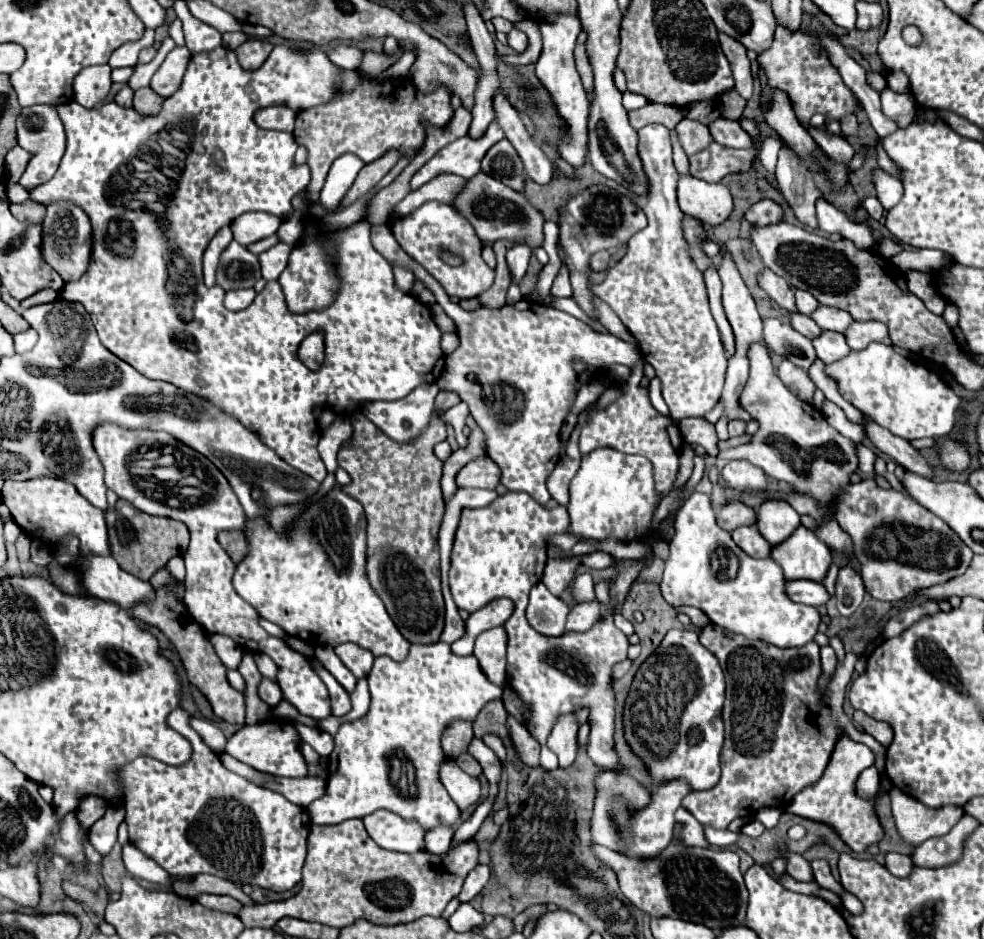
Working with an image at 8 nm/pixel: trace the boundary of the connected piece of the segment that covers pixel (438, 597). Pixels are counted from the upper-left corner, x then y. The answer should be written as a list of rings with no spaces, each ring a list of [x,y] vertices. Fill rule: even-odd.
[[[364,414],[352,418],[354,434],[352,446],[338,452],[338,464],[352,476],[352,484],[342,486],[346,494],[364,506],[368,520],[368,580],[376,594],[386,604],[386,610],[402,636],[410,644],[436,642],[444,628],[444,600],[440,592],[440,550],[438,550],[438,530],[444,518],[444,500],[440,490],[442,462],[434,458],[432,448],[446,440],[446,426],[432,414],[432,422],[424,434],[420,434],[410,444],[392,442],[380,428],[376,428]]]

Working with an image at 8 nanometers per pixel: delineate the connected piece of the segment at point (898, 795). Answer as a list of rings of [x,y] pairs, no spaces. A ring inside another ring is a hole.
[[[892,788],[888,794],[892,800],[892,816],[896,822],[896,830],[900,838],[914,848],[932,836],[948,834],[950,828],[964,814],[964,810],[958,806],[926,810],[916,798],[910,798],[910,794],[904,794],[898,788]]]

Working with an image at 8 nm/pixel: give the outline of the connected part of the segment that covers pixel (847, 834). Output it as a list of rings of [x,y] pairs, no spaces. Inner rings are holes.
[[[846,732],[840,734],[838,740],[836,740],[836,746],[834,746],[834,752],[830,756],[830,762],[828,762],[824,774],[820,776],[820,780],[814,782],[812,786],[806,786],[804,790],[800,790],[796,794],[796,800],[792,800],[786,810],[792,812],[792,814],[798,814],[798,816],[818,820],[818,822],[826,822],[826,824],[834,826],[838,830],[838,834],[842,836],[842,840],[854,852],[864,852],[870,844],[878,844],[884,836],[880,818],[876,814],[876,806],[878,806],[880,798],[886,794],[884,780],[880,780],[878,792],[870,798],[862,798],[856,792],[856,782],[858,782],[860,772],[874,764],[874,753],[866,744],[860,744],[860,742],[852,740]]]

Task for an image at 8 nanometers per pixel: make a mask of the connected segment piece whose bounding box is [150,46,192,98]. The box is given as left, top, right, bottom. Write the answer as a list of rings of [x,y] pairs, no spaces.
[[[176,46],[166,56],[166,60],[158,68],[158,72],[154,74],[150,88],[164,98],[172,96],[178,90],[178,86],[182,84],[182,78],[184,78],[184,72],[188,68],[190,58],[192,58],[192,54],[186,50],[186,46]]]

